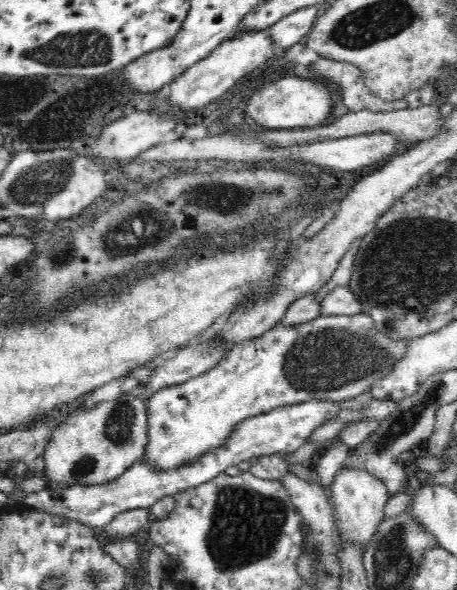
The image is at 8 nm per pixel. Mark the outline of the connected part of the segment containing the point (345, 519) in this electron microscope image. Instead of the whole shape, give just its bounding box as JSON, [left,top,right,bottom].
[331,467,390,548]

